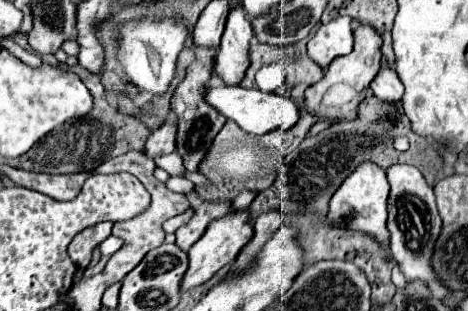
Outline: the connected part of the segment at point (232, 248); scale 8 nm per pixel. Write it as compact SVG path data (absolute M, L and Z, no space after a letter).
M249 209L243 211L229 211L225 217L211 221L211 225L207 225L207 231L203 233L203 237L189 249L189 269L183 277L181 283L181 293L187 289L193 289L197 285L203 285L205 281L209 281L223 265L233 263L235 257L239 255L239 251L247 245L247 241L253 237L253 227L249 221Z

